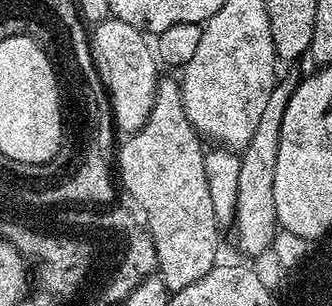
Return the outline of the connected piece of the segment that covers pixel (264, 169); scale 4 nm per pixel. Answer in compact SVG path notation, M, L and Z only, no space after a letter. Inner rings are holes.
M282 76L273 86L271 95L263 110L263 116L259 118L259 124L255 127L255 135L251 135L251 143L240 150L241 166L239 167L239 199L237 200L237 245L249 257L257 257L260 253L268 254L273 244L273 238L279 230L277 216L275 215L275 163L279 163L279 135L283 127L283 113L287 111L287 105L291 103L293 92L297 90L298 78Z

